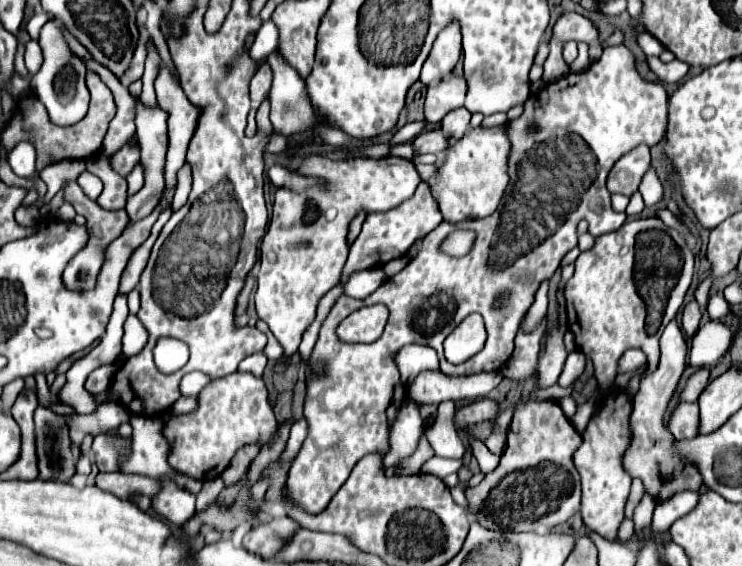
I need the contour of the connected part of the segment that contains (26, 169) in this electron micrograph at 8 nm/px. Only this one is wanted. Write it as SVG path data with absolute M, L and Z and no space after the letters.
M27 140L19 142L11 152L9 152L9 166L11 170L21 176L21 178L27 178L27 180L33 180L35 182L35 188L39 192L39 196L45 194L45 184L41 182L41 178L37 176L37 170L35 170L35 160L37 160L37 152L35 152L35 146Z

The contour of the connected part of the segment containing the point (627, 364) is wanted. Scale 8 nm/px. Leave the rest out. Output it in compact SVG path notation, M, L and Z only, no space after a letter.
M627 350L619 360L619 372L633 372L643 362L647 362L647 356L641 350Z

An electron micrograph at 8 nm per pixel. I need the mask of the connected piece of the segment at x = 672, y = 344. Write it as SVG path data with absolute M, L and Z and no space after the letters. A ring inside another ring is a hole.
M673 320L661 336L661 360L659 360L657 370L653 374L643 376L639 390L633 398L635 412L631 414L630 418L633 442L631 442L629 454L625 456L623 462L631 476L637 476L643 480L647 494L653 496L657 502L669 500L671 496L685 492L685 490L699 492L699 488L703 486L703 480L701 480L701 474L699 474L699 468L695 466L695 462L691 462L689 458L681 456L675 450L675 438L671 436L665 420L669 402L677 390L683 370L687 368L687 352L689 352L689 348L683 338L683 332L679 330L679 326ZM659 430L663 430L663 434L659 434ZM667 440L671 442L669 450L667 450Z

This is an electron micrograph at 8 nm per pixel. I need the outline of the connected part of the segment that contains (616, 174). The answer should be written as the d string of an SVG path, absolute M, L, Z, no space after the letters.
M637 146L635 150L631 150L623 158L619 158L619 162L615 162L615 166L611 168L611 172L607 176L607 190L611 194L633 196L639 190L639 184L641 184L645 172L649 170L649 166L651 166L649 148Z

